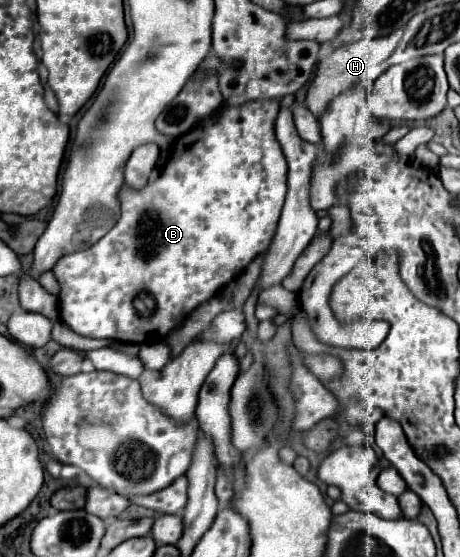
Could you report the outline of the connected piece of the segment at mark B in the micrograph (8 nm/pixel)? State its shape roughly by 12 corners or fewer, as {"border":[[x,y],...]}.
{"border":[[280,101],[222,107],[54,265],[78,335],[160,341],[274,237]]}

